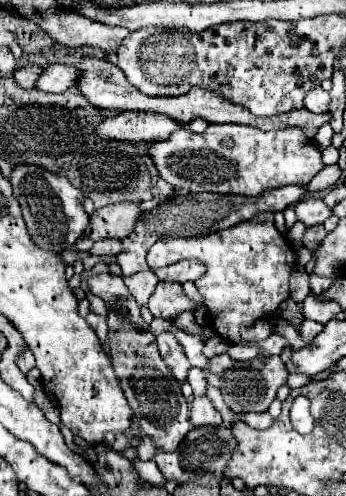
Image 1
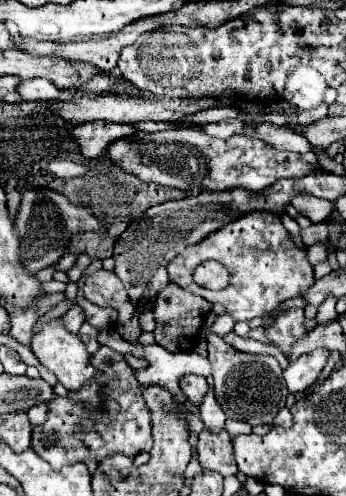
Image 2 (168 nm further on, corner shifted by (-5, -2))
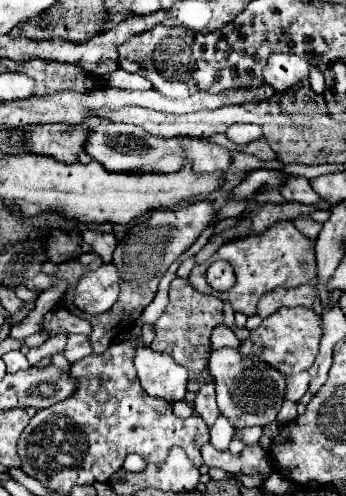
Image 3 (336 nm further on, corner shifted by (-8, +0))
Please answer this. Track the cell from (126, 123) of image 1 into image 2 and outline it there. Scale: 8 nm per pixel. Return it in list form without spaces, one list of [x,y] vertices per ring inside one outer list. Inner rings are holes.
[[[85,122],[73,128],[73,136],[79,142],[81,154],[85,158],[97,158],[115,140],[133,136],[133,132],[139,132],[133,124],[111,124],[111,122]]]

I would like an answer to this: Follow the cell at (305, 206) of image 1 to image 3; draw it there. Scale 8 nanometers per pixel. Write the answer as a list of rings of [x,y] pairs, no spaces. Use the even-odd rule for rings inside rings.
[[[288,176],[288,180],[284,180],[284,184],[278,190],[284,196],[284,200],[288,200],[288,202],[316,204],[320,200],[320,196],[312,190],[310,180],[302,178],[302,176]]]

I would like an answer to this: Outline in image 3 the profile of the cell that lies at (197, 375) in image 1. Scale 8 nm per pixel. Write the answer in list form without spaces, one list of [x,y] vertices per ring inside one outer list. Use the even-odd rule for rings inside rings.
[[[220,416],[220,420],[216,420],[216,424],[210,430],[210,444],[216,450],[228,450],[232,438],[234,438],[234,426],[226,420],[226,416]]]

